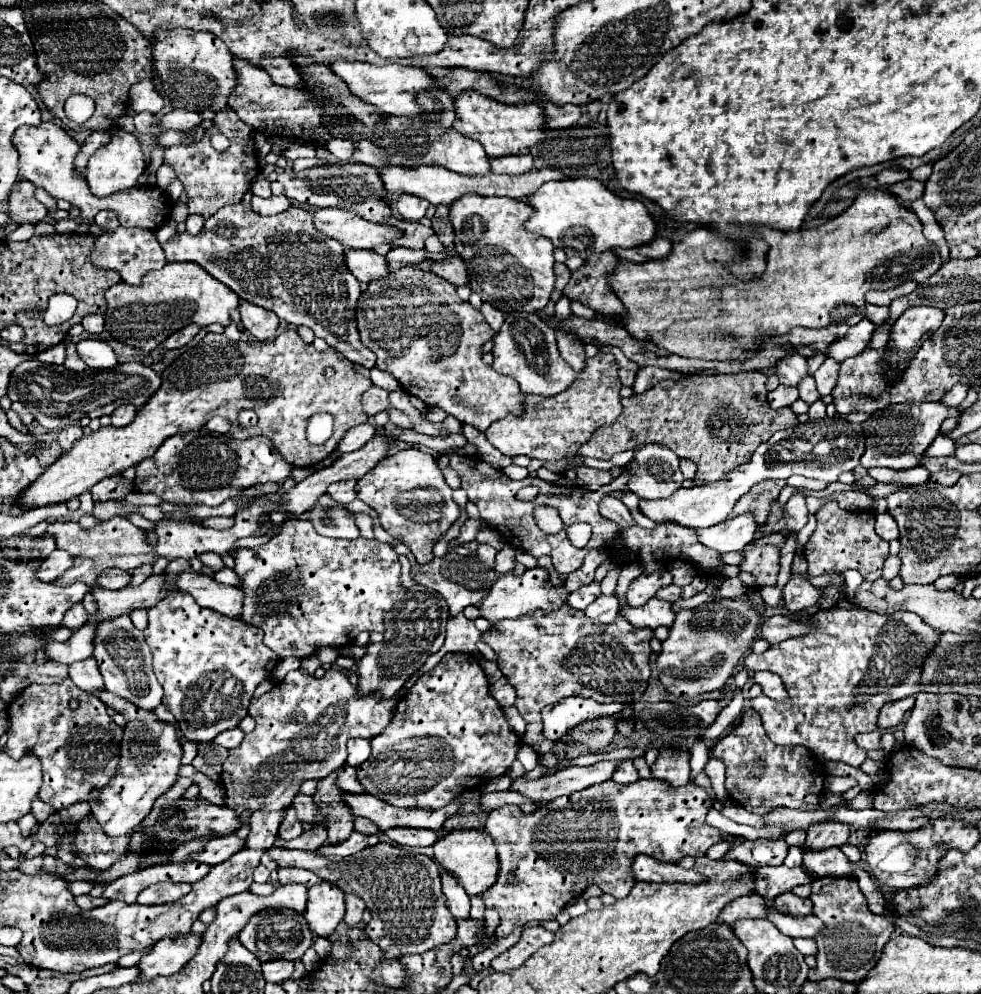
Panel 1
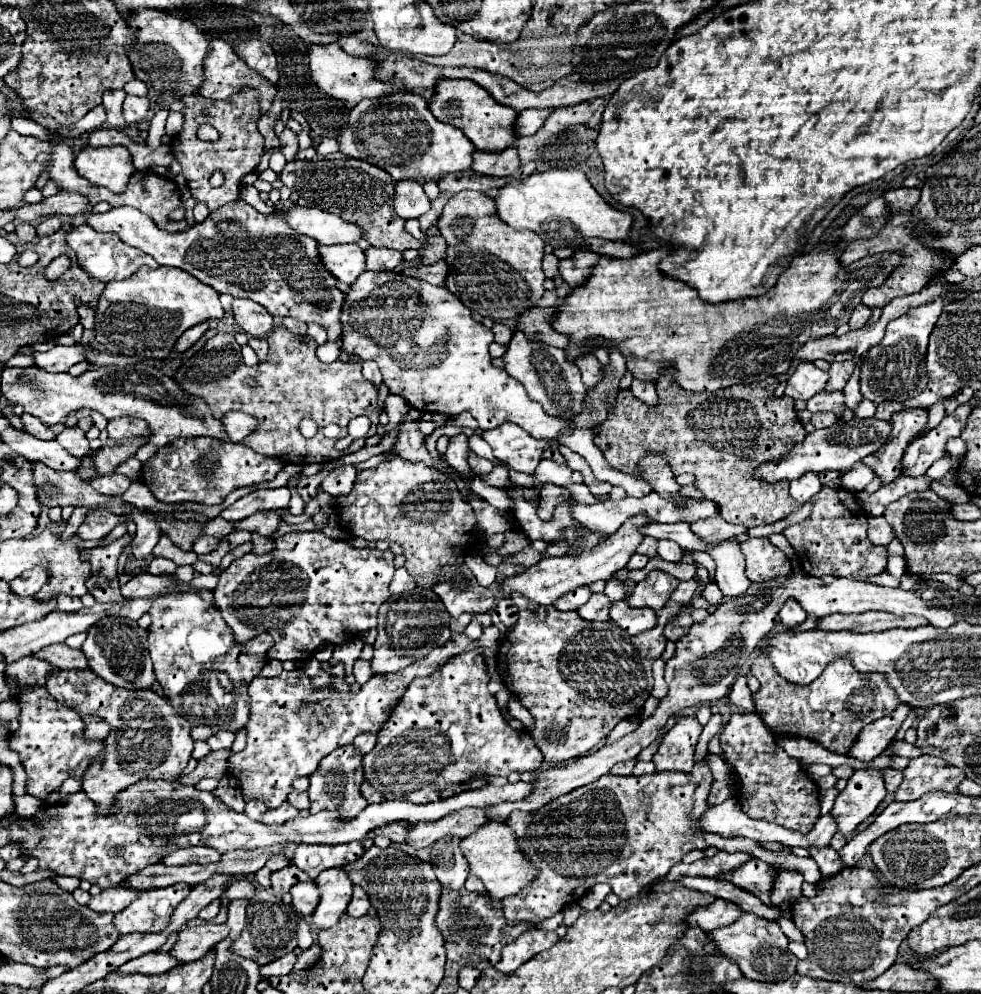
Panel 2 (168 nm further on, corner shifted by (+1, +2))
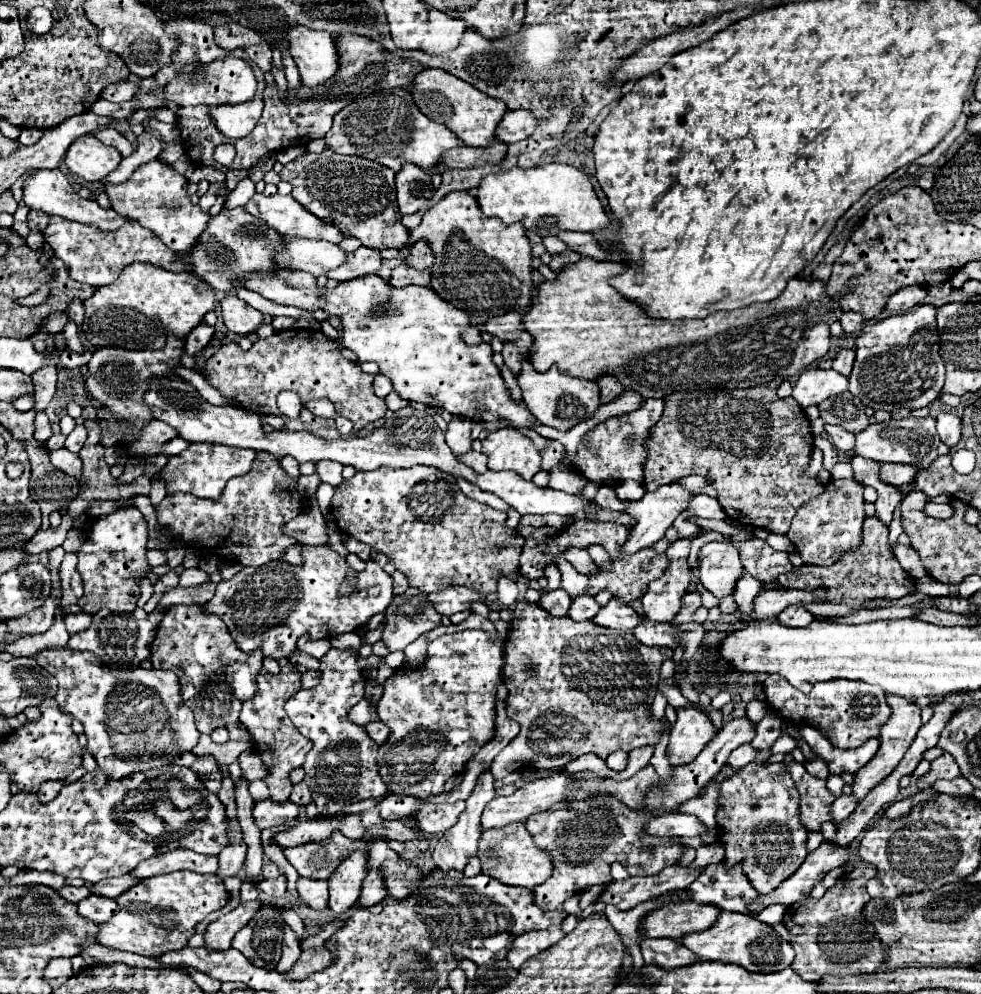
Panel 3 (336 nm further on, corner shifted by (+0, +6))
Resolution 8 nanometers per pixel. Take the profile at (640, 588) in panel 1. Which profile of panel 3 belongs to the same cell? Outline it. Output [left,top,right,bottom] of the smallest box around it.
[642,531,702,623]

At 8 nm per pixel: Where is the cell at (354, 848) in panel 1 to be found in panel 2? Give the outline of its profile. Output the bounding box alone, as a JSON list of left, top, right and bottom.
[291,839,373,879]

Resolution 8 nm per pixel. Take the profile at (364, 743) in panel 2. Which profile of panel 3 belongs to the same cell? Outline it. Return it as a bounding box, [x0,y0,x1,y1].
[366,721,390,745]

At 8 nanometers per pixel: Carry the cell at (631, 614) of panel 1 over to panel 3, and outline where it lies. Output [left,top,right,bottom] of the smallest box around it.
[592,599,642,633]

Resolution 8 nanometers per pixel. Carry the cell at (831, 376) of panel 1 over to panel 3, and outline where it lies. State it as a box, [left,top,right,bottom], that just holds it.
[834,349,854,375]

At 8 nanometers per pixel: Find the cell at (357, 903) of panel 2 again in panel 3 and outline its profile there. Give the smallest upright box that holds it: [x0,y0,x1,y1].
[358,867,388,907]

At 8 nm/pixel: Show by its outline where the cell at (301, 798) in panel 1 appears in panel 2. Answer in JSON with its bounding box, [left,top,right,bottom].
[289,789,309,811]

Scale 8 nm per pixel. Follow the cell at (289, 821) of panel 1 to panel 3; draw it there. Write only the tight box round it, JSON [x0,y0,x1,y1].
[254,799,298,829]

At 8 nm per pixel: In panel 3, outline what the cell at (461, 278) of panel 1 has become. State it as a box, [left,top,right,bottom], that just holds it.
[388,263,430,287]

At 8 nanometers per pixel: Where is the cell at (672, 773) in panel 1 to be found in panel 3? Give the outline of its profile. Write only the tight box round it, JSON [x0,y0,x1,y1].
[668,707,716,767]

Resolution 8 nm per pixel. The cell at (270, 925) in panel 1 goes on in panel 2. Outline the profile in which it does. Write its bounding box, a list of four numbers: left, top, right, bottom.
[231,887,299,965]

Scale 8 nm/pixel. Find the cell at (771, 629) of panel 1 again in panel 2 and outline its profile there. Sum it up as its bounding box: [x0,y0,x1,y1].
[815,613,927,633]

